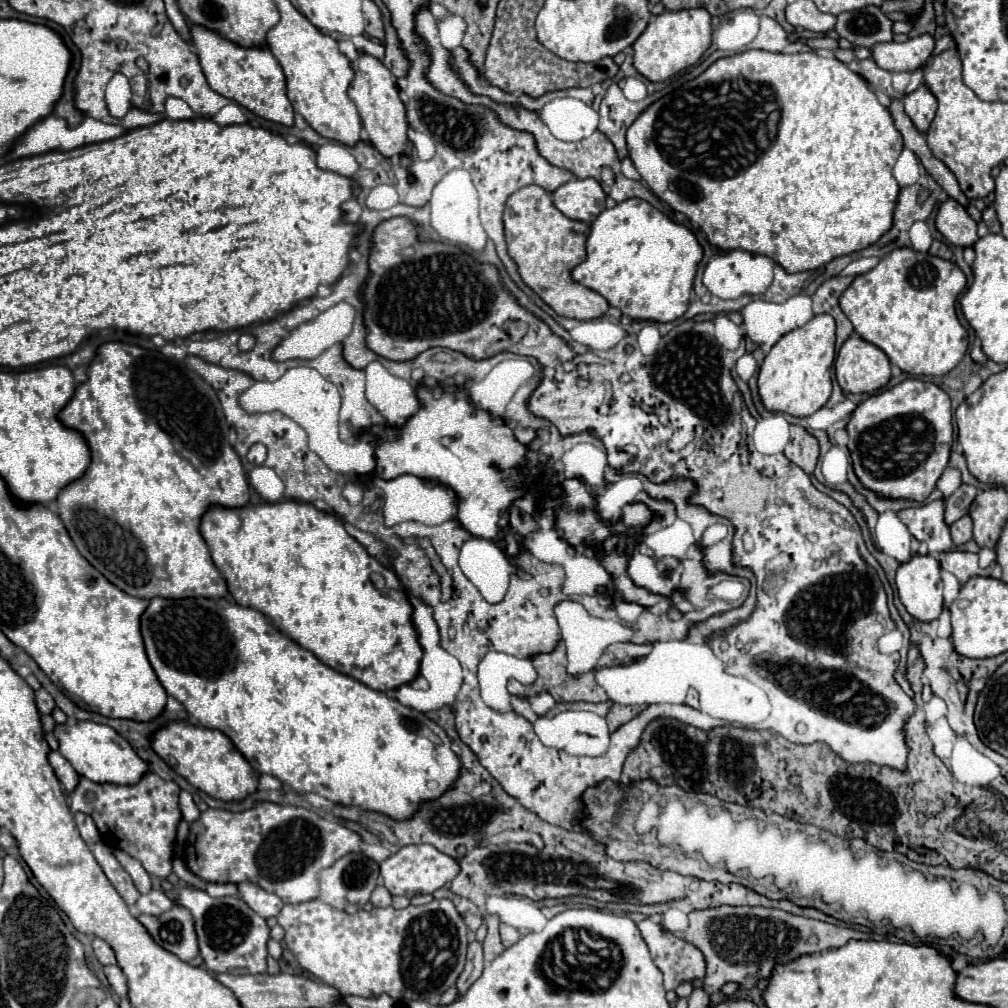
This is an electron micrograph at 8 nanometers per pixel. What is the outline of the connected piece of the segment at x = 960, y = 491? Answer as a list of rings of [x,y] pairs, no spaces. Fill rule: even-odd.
[[[961,484],[949,498],[947,498],[947,524],[953,524],[961,516],[969,512],[971,502],[977,496],[977,488],[969,484]]]

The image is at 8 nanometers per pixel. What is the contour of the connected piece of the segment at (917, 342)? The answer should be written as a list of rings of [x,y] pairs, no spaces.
[[[895,248],[871,272],[859,274],[839,302],[855,332],[879,346],[891,364],[913,376],[945,376],[961,362],[969,346],[967,330],[955,312],[955,300],[965,286],[967,278],[957,264],[929,252]]]

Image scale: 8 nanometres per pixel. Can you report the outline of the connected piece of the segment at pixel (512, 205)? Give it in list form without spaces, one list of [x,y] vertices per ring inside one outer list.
[[[541,186],[519,188],[507,200],[503,222],[505,222],[507,248],[511,258],[519,266],[523,282],[531,290],[535,290],[545,304],[549,304],[559,316],[575,320],[595,320],[605,316],[605,312],[609,310],[609,302],[595,290],[581,286],[571,278],[573,268],[581,264],[587,256],[585,252],[585,242],[589,236],[587,222],[577,222],[561,214],[553,204],[551,194]]]

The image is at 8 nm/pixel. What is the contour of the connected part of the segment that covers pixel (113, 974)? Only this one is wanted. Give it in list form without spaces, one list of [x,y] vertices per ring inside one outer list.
[[[105,966],[103,968],[107,980],[109,980],[109,986],[113,988],[113,992],[119,996],[119,998],[125,998],[127,996],[127,980],[121,972],[119,966]]]

